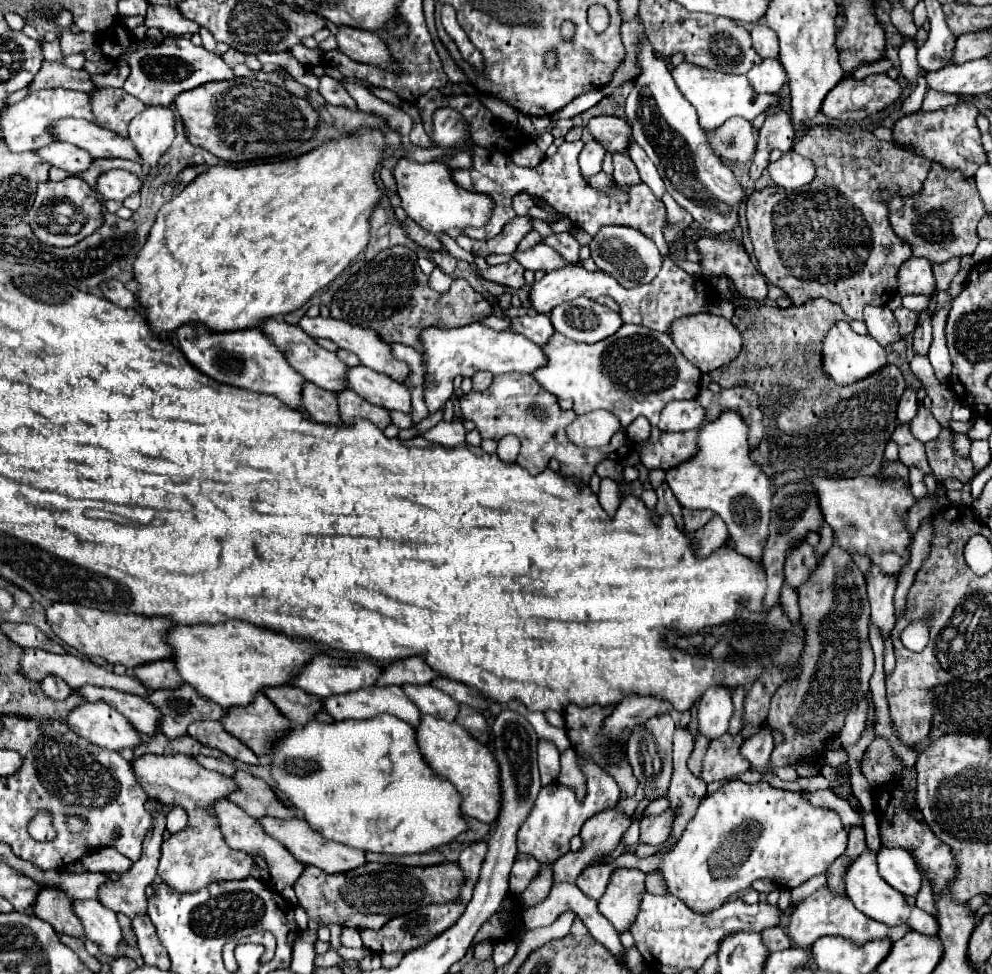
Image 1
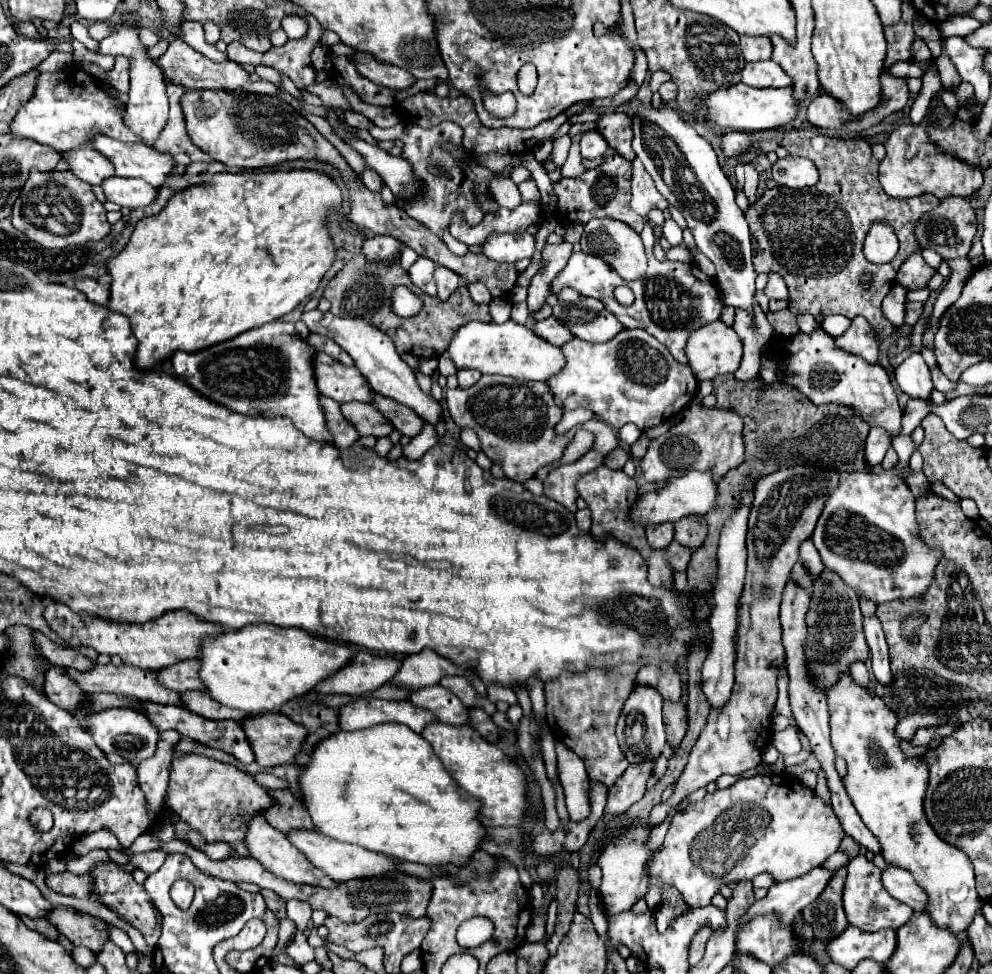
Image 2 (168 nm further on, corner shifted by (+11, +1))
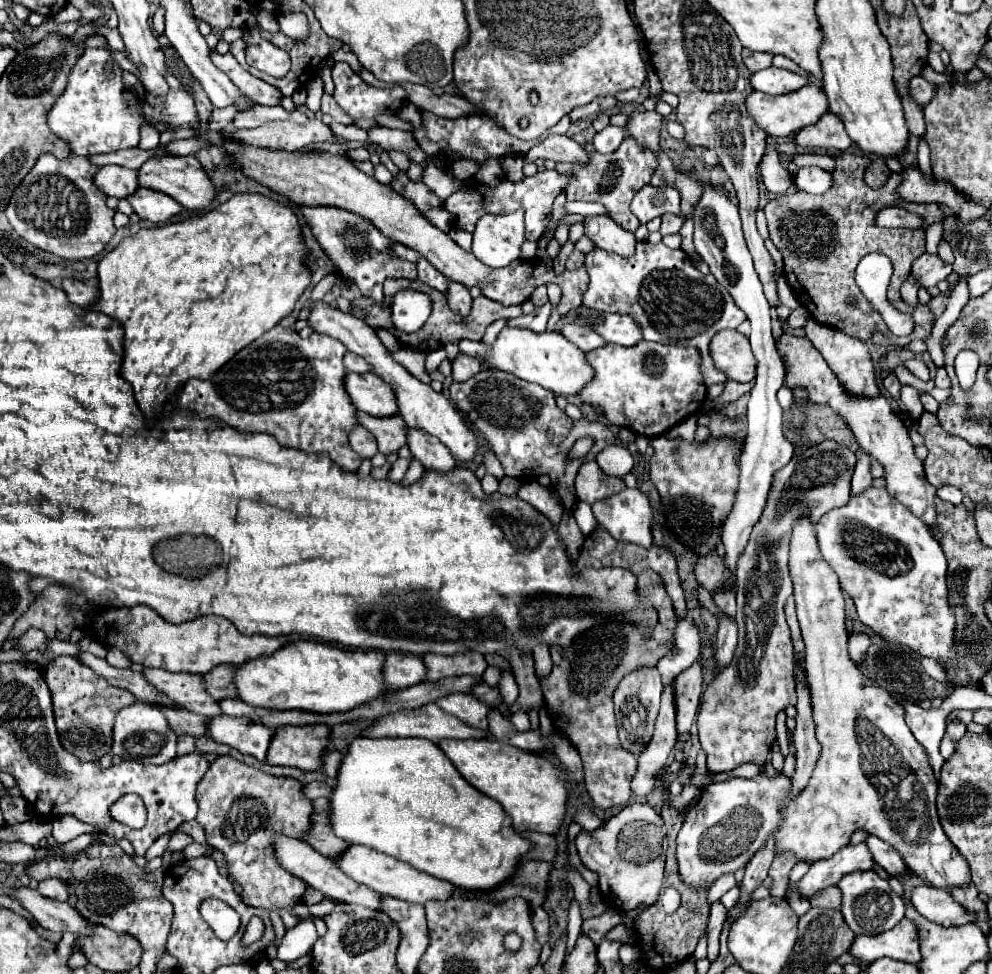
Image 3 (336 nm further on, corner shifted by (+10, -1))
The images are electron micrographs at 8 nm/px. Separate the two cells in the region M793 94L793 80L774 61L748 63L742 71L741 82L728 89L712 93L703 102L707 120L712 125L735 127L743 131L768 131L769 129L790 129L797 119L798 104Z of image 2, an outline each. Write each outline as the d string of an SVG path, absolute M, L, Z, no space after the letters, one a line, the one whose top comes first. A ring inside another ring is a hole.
M774 61L748 63L742 71L741 83L757 88L783 88L793 86L793 80Z
M737 83L728 89L712 93L703 102L707 120L712 125L735 127L743 131L768 131L769 129L790 129L797 119L798 104L793 94L793 86L783 88L757 88L745 83Z

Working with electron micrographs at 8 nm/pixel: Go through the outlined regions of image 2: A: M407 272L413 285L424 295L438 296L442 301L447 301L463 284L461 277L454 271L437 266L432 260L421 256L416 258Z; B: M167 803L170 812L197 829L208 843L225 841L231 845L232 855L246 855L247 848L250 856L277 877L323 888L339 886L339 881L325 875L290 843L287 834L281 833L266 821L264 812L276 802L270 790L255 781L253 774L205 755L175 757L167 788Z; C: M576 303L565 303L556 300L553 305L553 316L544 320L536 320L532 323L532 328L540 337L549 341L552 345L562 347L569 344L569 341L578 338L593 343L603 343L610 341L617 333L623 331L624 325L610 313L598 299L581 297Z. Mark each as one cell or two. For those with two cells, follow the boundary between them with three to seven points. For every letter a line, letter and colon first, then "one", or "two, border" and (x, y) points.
A: two, border (437, 266), (433, 273), (437, 295)
B: two, border (262, 814), (255, 815), (248, 822), (244, 842), (247, 847)
C: two, border (552, 316), (555, 316), (575, 337)

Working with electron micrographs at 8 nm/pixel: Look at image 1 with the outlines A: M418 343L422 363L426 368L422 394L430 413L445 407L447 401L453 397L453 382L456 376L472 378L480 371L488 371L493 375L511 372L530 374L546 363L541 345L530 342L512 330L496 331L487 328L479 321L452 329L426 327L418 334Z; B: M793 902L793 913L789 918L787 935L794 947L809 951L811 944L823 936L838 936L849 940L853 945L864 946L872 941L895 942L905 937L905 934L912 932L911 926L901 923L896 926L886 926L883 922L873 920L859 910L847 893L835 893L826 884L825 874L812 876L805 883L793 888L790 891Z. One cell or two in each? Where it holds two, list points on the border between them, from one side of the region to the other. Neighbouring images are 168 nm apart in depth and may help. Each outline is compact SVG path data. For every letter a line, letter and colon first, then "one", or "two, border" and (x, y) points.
A: one
B: two, border (825, 883), (809, 895), (793, 907)

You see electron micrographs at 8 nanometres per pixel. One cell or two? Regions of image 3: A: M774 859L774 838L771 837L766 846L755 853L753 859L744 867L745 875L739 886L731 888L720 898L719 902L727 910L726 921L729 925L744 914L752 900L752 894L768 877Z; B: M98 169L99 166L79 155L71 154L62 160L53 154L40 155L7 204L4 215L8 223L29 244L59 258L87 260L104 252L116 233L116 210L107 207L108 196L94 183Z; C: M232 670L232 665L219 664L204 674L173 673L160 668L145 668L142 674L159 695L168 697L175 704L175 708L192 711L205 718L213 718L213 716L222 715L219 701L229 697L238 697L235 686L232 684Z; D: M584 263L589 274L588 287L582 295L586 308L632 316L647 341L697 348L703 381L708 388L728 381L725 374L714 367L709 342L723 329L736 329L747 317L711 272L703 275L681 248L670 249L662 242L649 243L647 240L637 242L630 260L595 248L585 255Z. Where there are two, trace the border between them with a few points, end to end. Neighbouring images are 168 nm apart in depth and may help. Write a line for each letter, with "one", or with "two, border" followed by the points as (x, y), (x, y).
A: two, border (739, 886), (736, 903), (726, 909)
B: one
C: two, border (202, 674), (201, 678), (205, 690), (218, 701)
D: one

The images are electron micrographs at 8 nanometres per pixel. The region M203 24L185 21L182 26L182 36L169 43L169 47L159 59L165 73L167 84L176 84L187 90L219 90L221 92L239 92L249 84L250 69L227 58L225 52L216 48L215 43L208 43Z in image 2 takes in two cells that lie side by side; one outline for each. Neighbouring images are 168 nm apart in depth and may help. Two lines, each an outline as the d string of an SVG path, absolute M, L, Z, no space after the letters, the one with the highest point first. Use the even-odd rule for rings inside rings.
M185 21L182 26L182 36L179 39L191 45L195 51L203 53L204 56L208 56L211 61L219 62L225 60L227 54L219 51L215 43L208 43L206 37L204 37L205 32L202 25L194 21Z
M179 38L174 39L169 45L166 53L156 60L157 64L161 65L162 72L165 73L167 84L176 84L187 90L219 90L221 92L239 92L248 86L251 72L245 66L228 58L219 62L211 61L208 56L195 51L191 45Z

